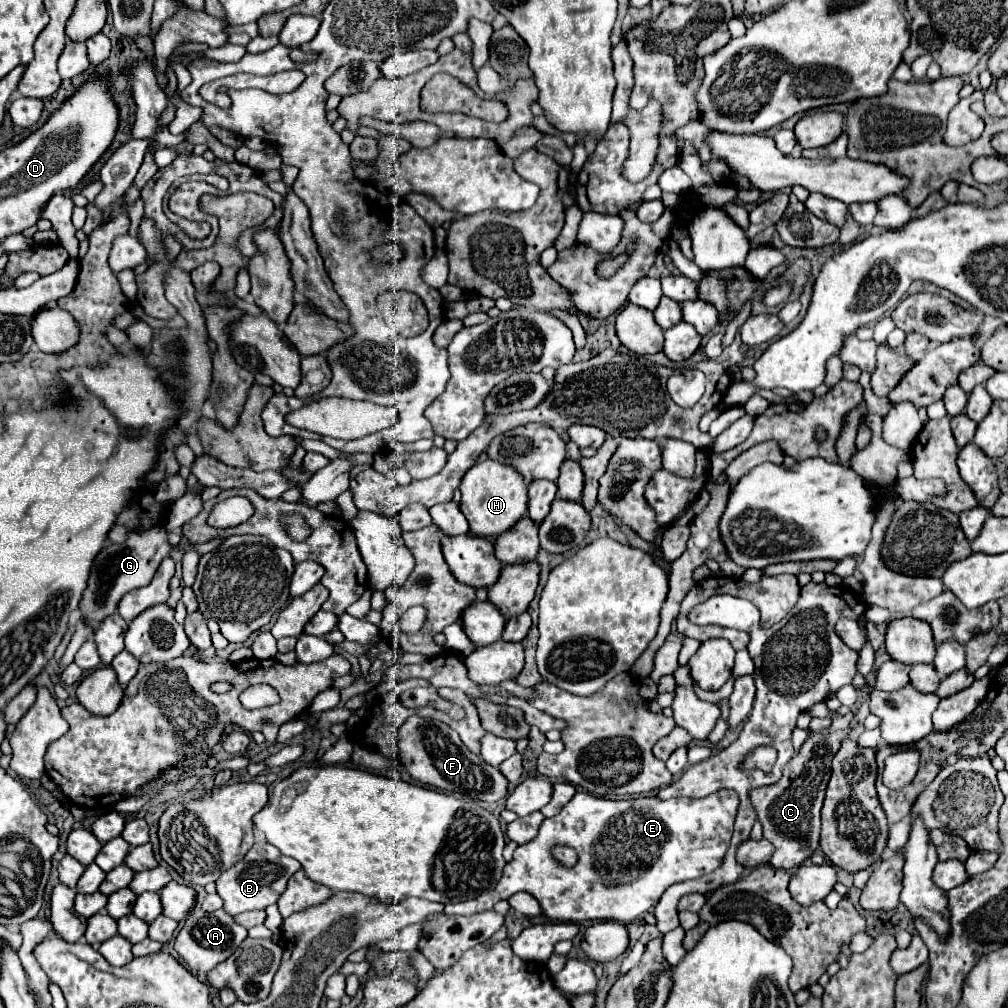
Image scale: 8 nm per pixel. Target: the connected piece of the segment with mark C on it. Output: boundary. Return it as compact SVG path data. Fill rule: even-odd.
M850 728L830 734L812 734L790 764L786 764L780 782L748 792L758 814L758 822L762 824L764 838L776 848L770 858L774 868L796 870L804 860L820 850L820 808L826 784L830 780L830 764L840 748L840 742L848 738L848 732Z

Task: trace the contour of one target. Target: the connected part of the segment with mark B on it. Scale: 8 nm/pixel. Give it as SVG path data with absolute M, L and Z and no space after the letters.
M256 842L250 848L250 852L240 862L236 862L230 870L226 870L216 882L218 894L224 900L224 910L236 916L240 912L262 910L274 904L280 898L280 894L286 890L286 884L296 870L300 870L300 864L294 858L284 856L276 846L268 842Z

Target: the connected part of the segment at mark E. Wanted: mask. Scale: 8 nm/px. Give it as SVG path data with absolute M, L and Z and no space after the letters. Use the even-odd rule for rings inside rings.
M576 792L574 798L554 816L546 818L534 840L514 850L514 860L504 866L502 880L494 890L481 892L478 898L450 904L444 912L450 914L474 914L493 909L498 900L508 899L515 888L532 894L542 906L542 915L558 922L584 922L584 920L616 920L628 924L646 914L662 896L662 892L674 884L690 878L700 878L722 864L726 848L732 838L732 824L738 808L738 796L734 792L716 792L702 800L692 798L634 798L634 800L604 800L594 798L588 792ZM566 846L576 850L578 862L568 868L554 860L552 850Z

